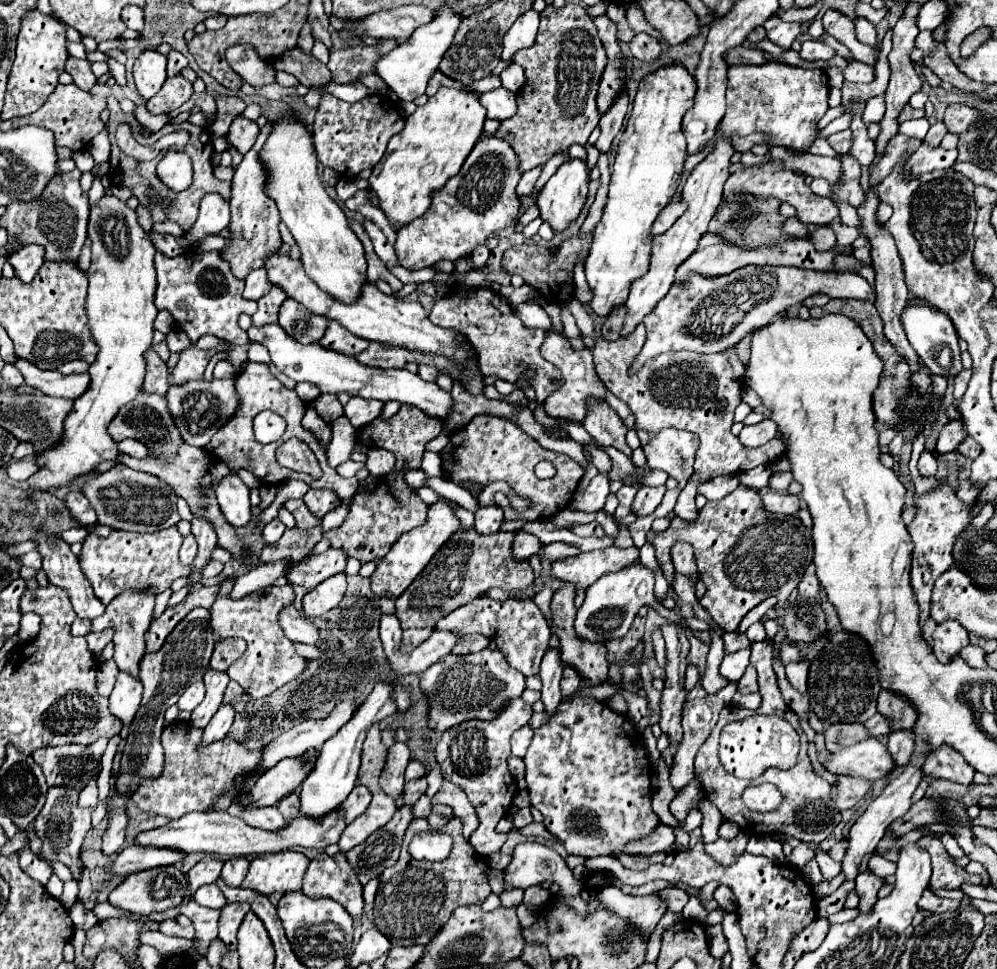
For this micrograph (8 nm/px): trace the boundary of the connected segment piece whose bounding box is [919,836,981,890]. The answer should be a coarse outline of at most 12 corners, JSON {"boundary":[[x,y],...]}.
{"boundary":[[937,836],[919,844],[931,854],[932,875],[928,887],[953,890],[963,882],[981,882],[967,874],[947,854]]}

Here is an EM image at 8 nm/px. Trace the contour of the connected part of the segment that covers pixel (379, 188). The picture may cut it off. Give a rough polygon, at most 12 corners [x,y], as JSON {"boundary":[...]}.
{"boundary":[[439,88],[367,180],[393,230],[427,212],[483,132],[479,98]]}

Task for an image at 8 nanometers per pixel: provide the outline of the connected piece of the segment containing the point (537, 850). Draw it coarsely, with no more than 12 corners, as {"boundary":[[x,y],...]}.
{"boundary":[[523,842],[505,868],[503,890],[561,886],[555,904],[583,890],[553,848]]}

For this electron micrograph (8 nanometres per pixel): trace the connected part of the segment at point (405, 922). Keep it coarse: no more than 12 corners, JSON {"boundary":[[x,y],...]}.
{"boundary":[[451,818],[443,862],[401,856],[379,878],[375,926],[395,946],[427,944],[457,906],[491,894],[485,858]]}

